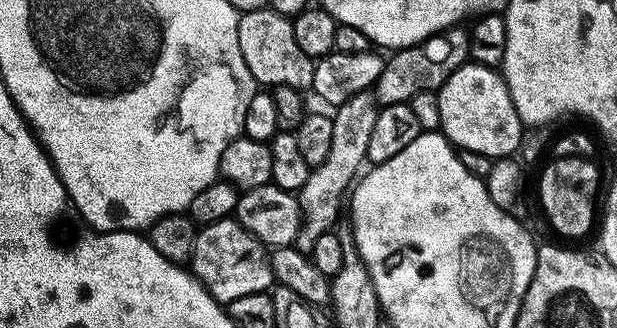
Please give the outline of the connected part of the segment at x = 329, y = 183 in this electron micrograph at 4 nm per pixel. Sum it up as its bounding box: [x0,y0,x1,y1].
[294,91,378,254]

